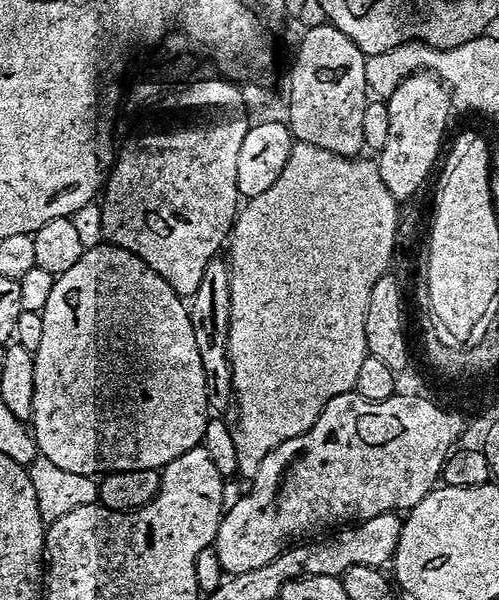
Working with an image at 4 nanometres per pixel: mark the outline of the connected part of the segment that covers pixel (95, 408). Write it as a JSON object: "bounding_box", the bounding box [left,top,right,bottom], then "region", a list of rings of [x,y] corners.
{"bounding_box":[29,242,209,477],"region":[[[110,242],[86,249],[83,256],[69,266],[69,270],[55,277],[53,291],[49,294],[49,302],[45,302],[42,314],[45,330],[41,330],[41,346],[37,346],[34,352],[33,414],[29,421],[38,455],[49,458],[49,462],[63,471],[94,477],[95,468],[103,468],[104,473],[140,472],[142,468],[162,470],[166,464],[173,462],[173,458],[185,454],[185,450],[200,447],[209,419],[209,401],[207,375],[197,350],[197,338],[193,338],[191,314],[184,297],[177,295],[173,286],[169,286],[169,282],[165,282],[165,278],[153,271],[140,256],[117,248]]]}

